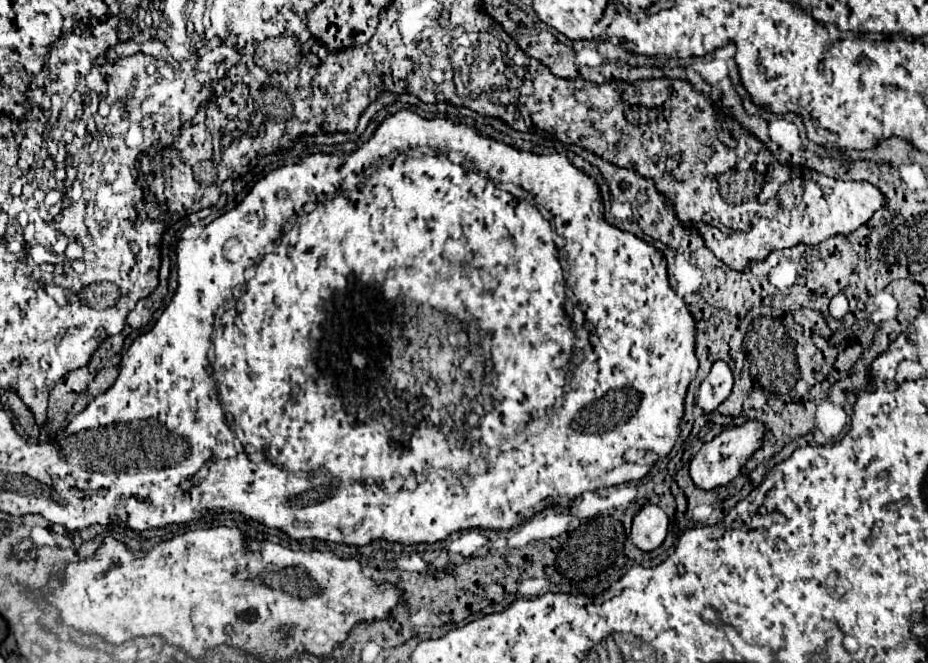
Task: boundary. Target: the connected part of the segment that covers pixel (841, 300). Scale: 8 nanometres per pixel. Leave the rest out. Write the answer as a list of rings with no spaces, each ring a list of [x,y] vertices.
[[[843,294],[835,296],[831,302],[829,302],[829,312],[833,318],[843,318],[847,312],[849,312],[849,306],[847,306],[847,298]]]

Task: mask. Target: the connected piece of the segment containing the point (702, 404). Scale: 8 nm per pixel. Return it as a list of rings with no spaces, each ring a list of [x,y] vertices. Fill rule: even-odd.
[[[717,360],[709,376],[699,386],[697,406],[703,412],[713,412],[721,402],[727,400],[731,388],[733,388],[733,372],[725,360]]]

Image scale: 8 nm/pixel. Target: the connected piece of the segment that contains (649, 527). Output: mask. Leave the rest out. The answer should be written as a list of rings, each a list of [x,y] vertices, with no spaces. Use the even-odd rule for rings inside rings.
[[[643,506],[639,514],[633,518],[633,530],[631,540],[639,550],[651,552],[659,548],[667,536],[667,524],[669,518],[659,506]]]

